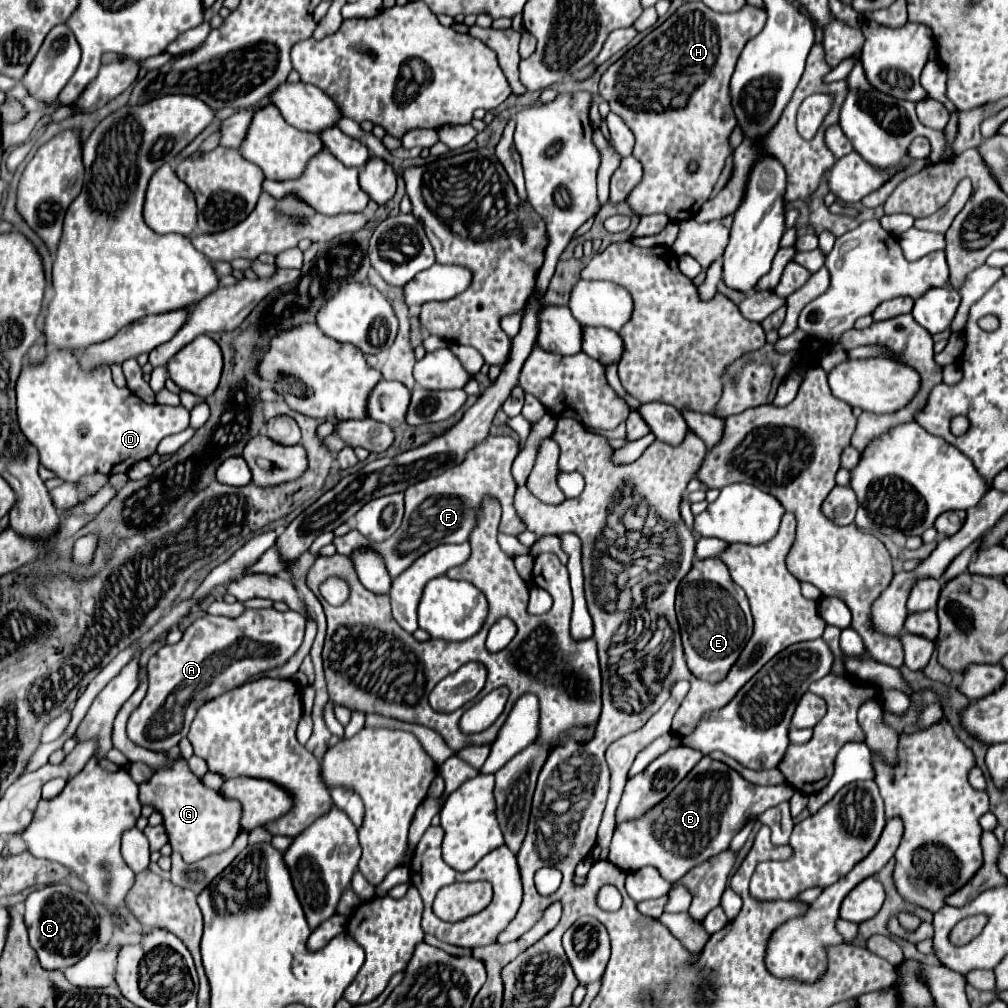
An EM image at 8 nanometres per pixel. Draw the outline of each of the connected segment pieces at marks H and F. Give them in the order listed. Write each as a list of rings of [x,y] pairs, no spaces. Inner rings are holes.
[[[687,1],[601,75],[599,95],[633,131],[633,155],[643,163],[643,179],[625,199],[633,213],[641,217],[663,213],[677,223],[695,217],[701,205],[709,199],[725,159],[733,153],[727,139],[737,121],[729,103],[729,79],[745,43],[765,27],[763,19],[763,9],[751,5],[745,5],[743,11],[725,15],[711,11],[703,1]],[[693,161],[697,163],[697,169],[689,171],[689,163]]]
[[[487,437],[487,441],[483,441],[479,447],[475,447],[467,459],[457,465],[455,469],[449,469],[447,473],[441,473],[439,477],[431,477],[427,481],[421,481],[421,483],[415,483],[411,485],[407,491],[405,491],[405,517],[403,517],[403,525],[399,527],[399,533],[395,533],[395,537],[389,537],[387,541],[379,543],[379,545],[373,545],[369,541],[365,541],[365,537],[359,533],[359,531],[349,531],[347,535],[343,537],[335,537],[335,547],[337,547],[337,553],[341,555],[351,555],[355,547],[361,547],[361,545],[371,545],[373,549],[377,549],[383,557],[385,557],[385,563],[387,563],[387,569],[389,569],[389,575],[391,577],[397,577],[399,573],[403,573],[417,557],[421,557],[423,553],[431,551],[433,547],[437,545],[443,545],[443,543],[465,543],[469,541],[469,535],[473,533],[473,529],[477,527],[477,513],[483,505],[483,501],[487,497],[491,499],[497,499],[503,507],[503,517],[501,517],[501,533],[507,533],[507,535],[521,535],[527,527],[523,525],[523,519],[517,515],[515,507],[513,507],[513,495],[515,495],[515,481],[511,477],[511,463],[513,459],[517,457],[519,453],[519,447],[517,443],[511,439],[511,437]]]

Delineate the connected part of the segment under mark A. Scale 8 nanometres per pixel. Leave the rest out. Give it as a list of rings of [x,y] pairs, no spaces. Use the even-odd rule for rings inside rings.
[[[245,609],[245,613],[235,619],[223,615],[203,615],[195,619],[183,631],[179,643],[163,645],[149,659],[149,691],[127,721],[129,739],[151,751],[175,747],[189,733],[203,703],[243,685],[253,675],[285,665],[301,647],[303,635],[305,617],[295,611]]]

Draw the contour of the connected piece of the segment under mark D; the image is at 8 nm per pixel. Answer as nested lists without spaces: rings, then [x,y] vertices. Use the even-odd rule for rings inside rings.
[[[55,349],[49,351],[47,355],[47,361],[41,363],[41,365],[25,365],[21,375],[19,375],[19,381],[17,381],[17,421],[19,421],[19,429],[23,431],[23,435],[27,437],[27,441],[39,451],[39,457],[43,461],[43,465],[53,471],[59,479],[63,481],[79,481],[81,477],[85,475],[91,475],[91,473],[101,473],[101,475],[111,475],[113,471],[127,471],[135,461],[141,461],[141,459],[147,459],[149,455],[153,455],[157,451],[157,445],[163,437],[167,435],[175,435],[183,429],[189,427],[189,411],[183,407],[183,405],[159,405],[159,403],[145,403],[143,399],[139,399],[135,393],[131,393],[129,389],[119,389],[113,379],[111,379],[111,369],[109,367],[103,367],[103,369],[97,369],[95,373],[83,373],[77,365],[77,359],[73,353],[55,353]],[[85,427],[87,433],[81,435],[79,429]]]

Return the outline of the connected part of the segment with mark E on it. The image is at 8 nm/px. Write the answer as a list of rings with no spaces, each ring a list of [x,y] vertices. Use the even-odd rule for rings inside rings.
[[[721,559],[695,561],[693,569],[685,575],[677,589],[675,609],[689,671],[703,681],[719,683],[727,677],[745,643],[753,635],[753,615],[745,591],[735,585]]]

